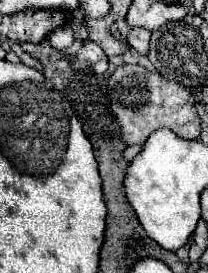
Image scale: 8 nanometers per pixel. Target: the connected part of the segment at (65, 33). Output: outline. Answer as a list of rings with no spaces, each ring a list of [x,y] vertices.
[[[63,26],[63,28],[57,28],[49,34],[49,42],[53,48],[65,48],[65,46],[71,46],[75,40],[75,34],[71,30],[71,26]]]

